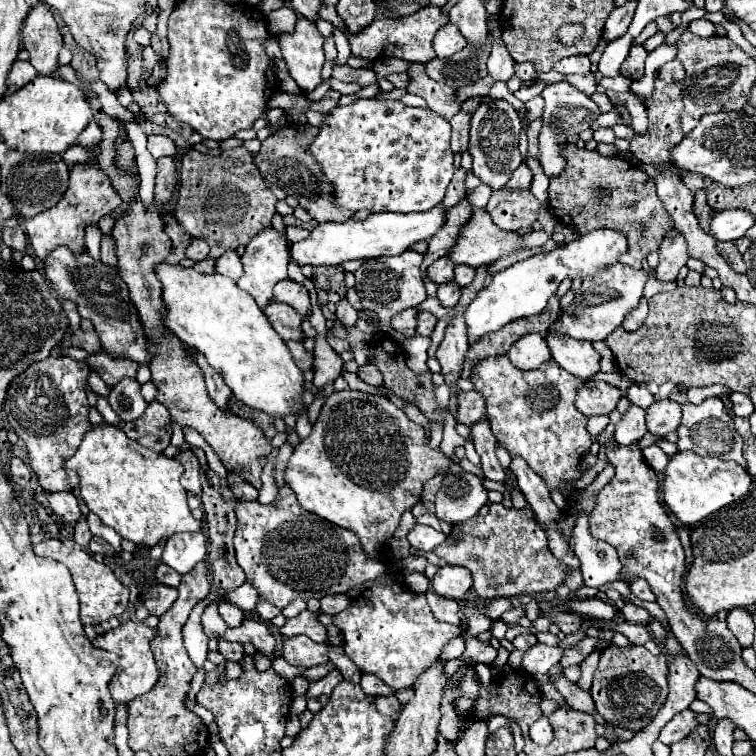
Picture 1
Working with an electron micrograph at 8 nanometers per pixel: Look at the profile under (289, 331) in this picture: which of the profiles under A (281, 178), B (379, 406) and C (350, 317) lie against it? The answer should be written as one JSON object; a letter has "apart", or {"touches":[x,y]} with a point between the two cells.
{"A":"apart","B":"apart","C":"apart"}

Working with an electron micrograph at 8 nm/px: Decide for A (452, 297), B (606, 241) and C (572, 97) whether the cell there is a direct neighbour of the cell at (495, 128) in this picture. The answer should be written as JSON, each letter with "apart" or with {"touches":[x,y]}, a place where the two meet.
{"A":"apart","B":"apart","C":"apart"}

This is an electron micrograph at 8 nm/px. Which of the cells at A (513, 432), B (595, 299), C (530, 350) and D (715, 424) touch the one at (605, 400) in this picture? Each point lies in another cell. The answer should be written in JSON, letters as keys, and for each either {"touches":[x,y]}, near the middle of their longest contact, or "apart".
{"A":{"touches":[575,403]},"B":"apart","C":"apart","D":"apart"}

